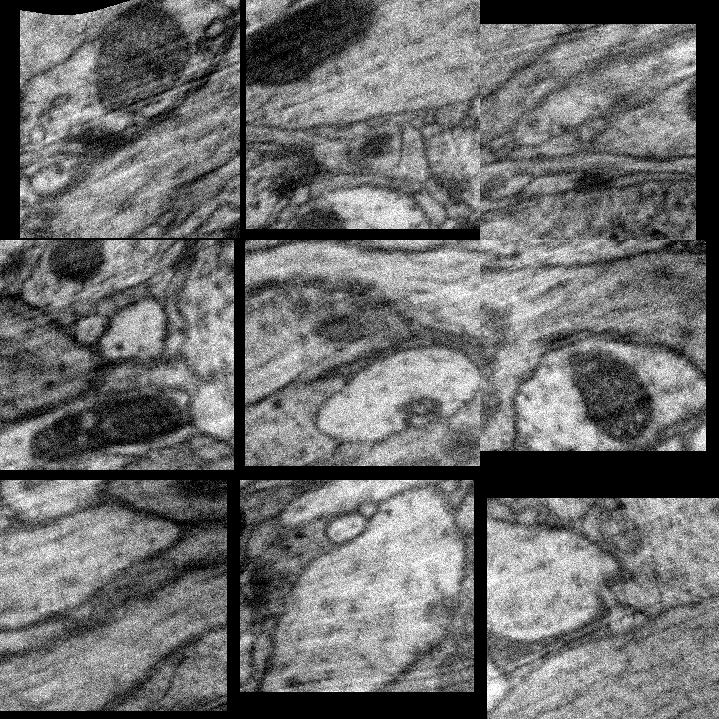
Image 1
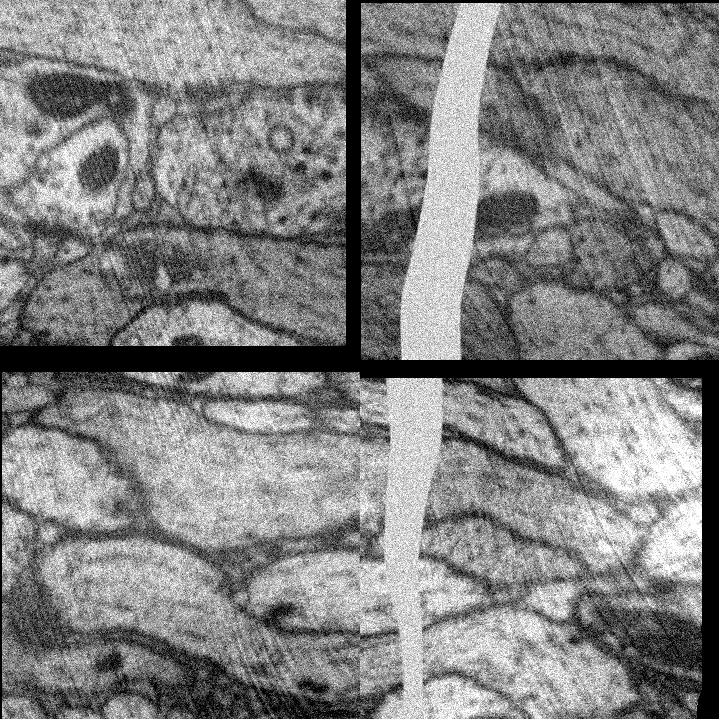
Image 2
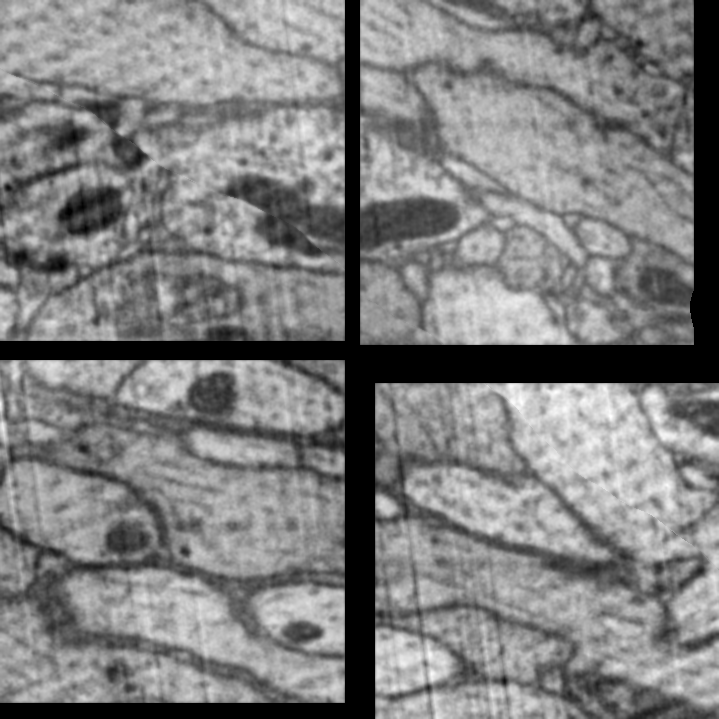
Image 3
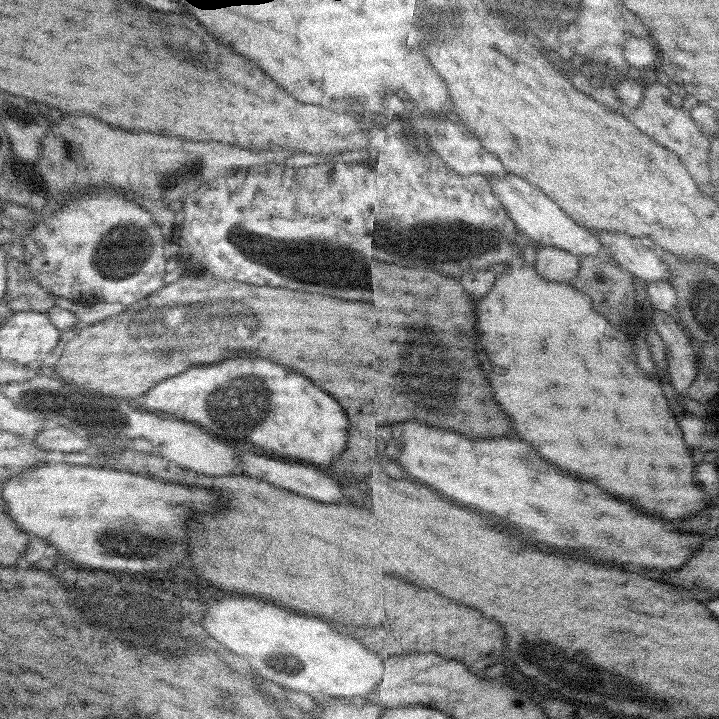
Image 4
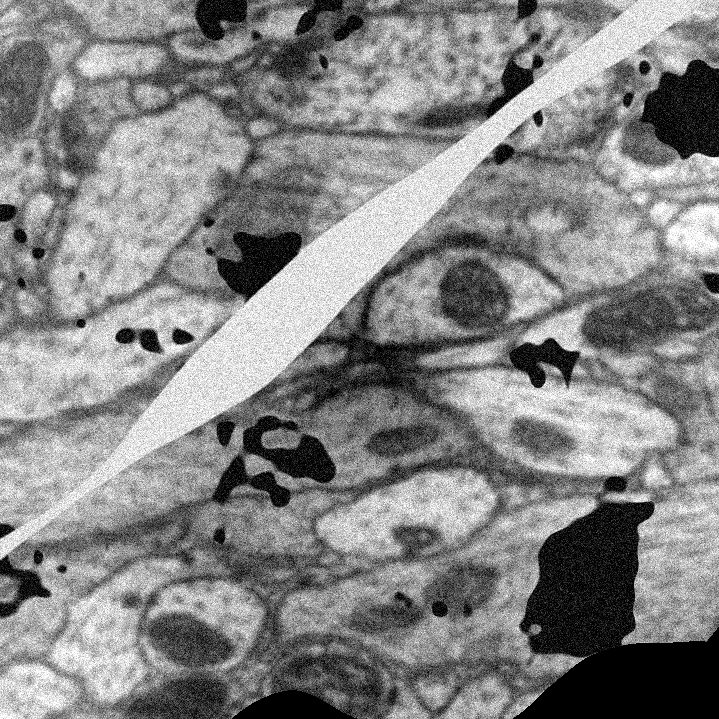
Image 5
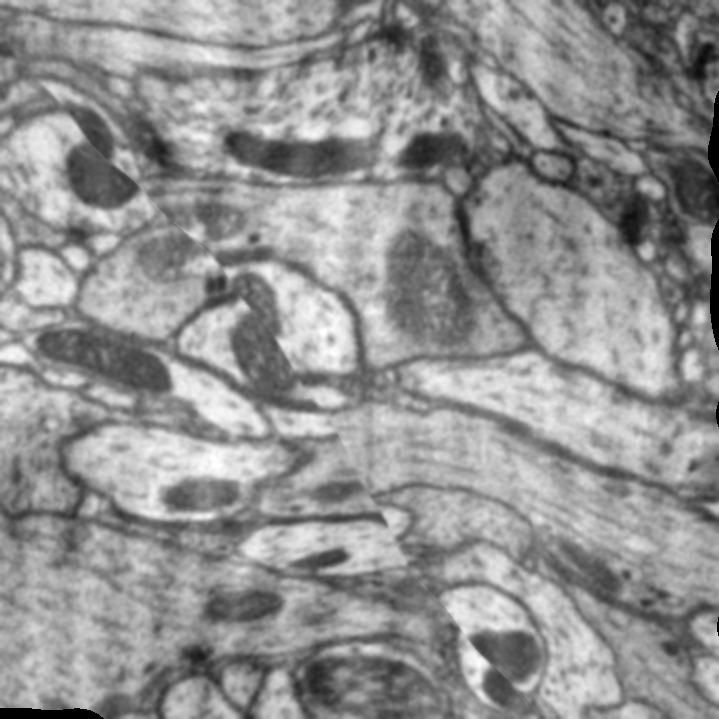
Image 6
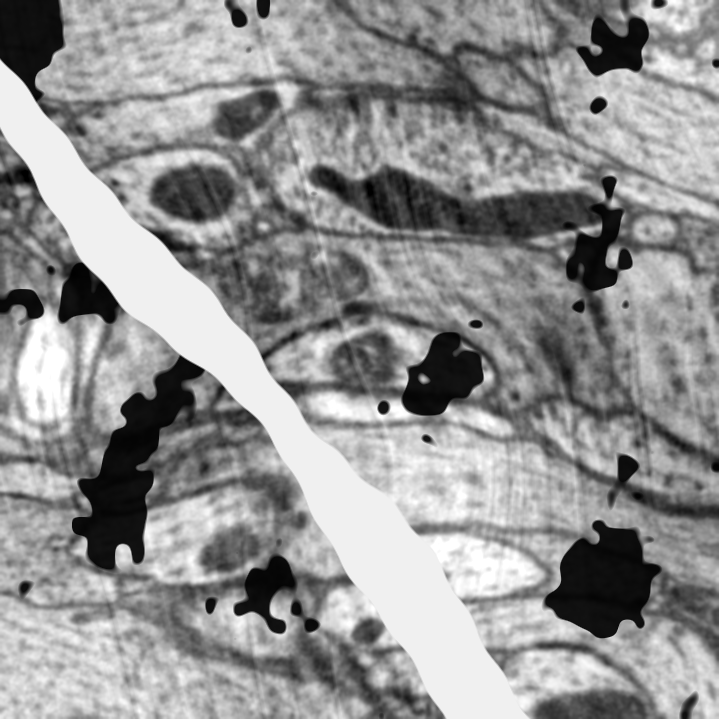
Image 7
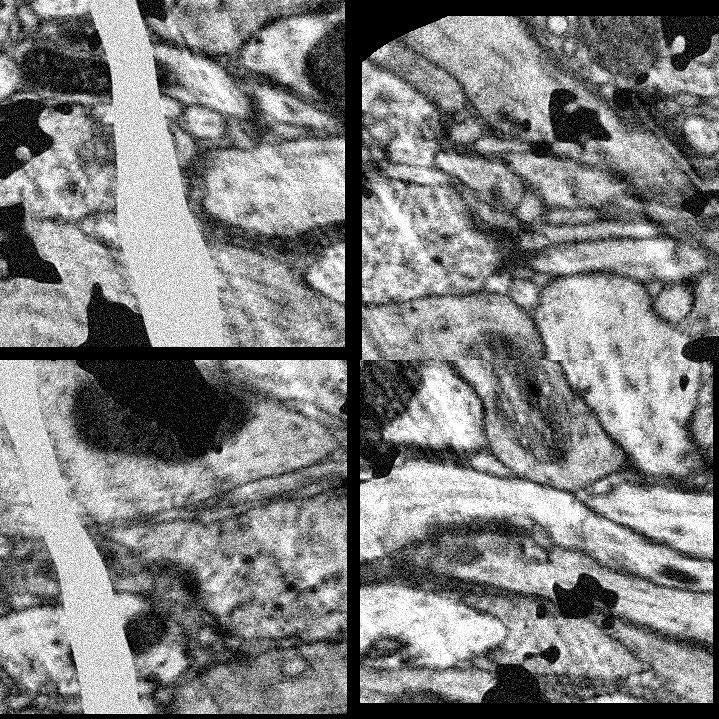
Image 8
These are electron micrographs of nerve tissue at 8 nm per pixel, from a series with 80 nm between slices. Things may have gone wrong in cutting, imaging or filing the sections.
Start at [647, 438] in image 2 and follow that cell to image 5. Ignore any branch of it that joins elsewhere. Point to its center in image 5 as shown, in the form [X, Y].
[152, 184]

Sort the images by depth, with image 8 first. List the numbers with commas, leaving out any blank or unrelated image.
8, 1, 5, 6, 4, 7, 3, 2

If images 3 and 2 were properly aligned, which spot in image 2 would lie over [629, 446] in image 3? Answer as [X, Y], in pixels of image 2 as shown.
[639, 407]

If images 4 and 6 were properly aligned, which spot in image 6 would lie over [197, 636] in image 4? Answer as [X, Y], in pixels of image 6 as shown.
[239, 561]

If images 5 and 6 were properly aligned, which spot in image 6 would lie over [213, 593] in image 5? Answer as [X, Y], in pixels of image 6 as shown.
[490, 601]

